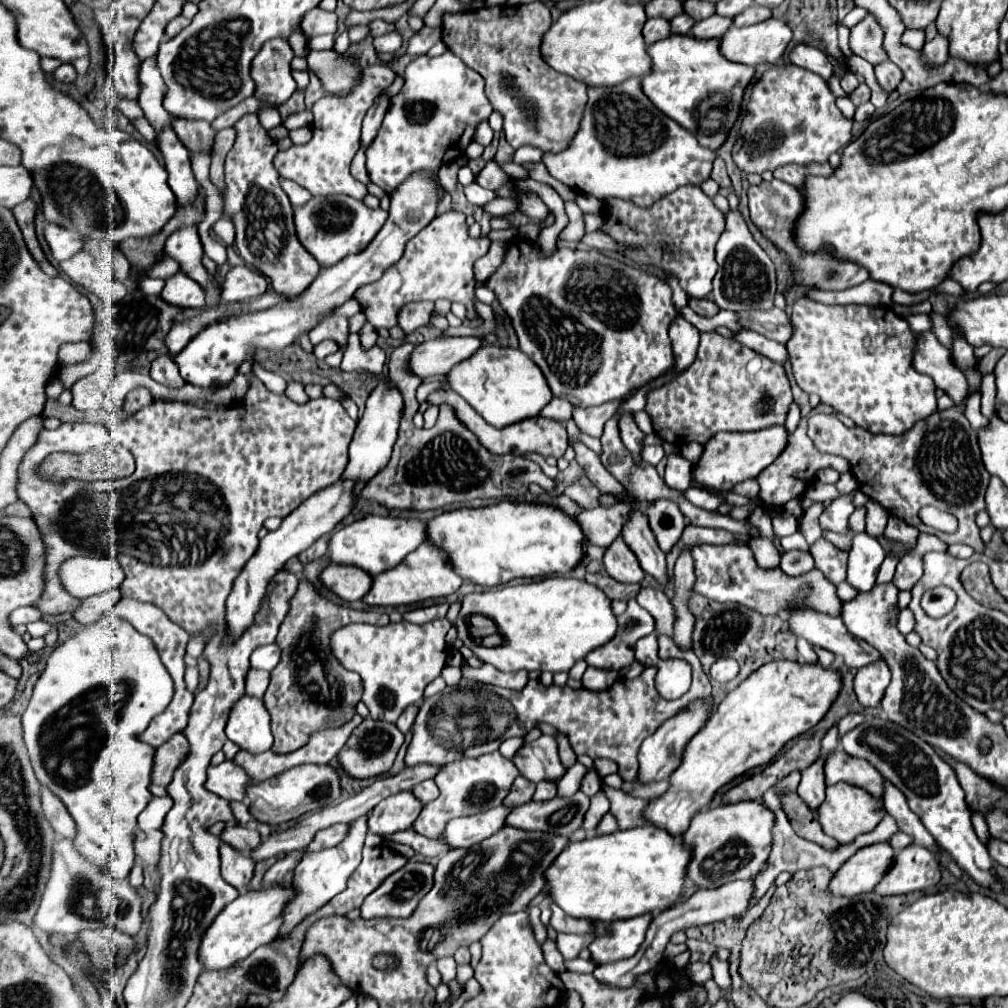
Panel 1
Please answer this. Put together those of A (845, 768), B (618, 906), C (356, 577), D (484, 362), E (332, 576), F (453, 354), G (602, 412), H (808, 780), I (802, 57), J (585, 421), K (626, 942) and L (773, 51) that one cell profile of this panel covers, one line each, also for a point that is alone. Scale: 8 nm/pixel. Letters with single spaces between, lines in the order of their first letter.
A
B
C E
D
F
G J
H
I
K
L

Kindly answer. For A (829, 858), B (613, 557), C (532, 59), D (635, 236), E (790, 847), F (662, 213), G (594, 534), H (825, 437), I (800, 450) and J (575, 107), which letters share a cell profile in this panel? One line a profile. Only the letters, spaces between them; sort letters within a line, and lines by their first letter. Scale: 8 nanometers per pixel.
A E
B
C J
D F
G
H
I

